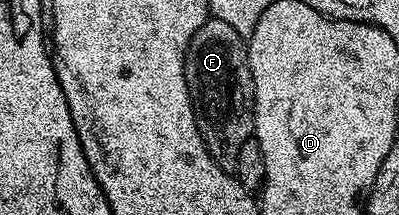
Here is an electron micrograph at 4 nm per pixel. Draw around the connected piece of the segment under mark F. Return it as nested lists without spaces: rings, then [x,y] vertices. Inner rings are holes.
[[[207,19],[186,50],[186,84],[204,145],[225,171],[233,172],[240,148],[254,133],[254,82],[244,36],[224,21]]]

